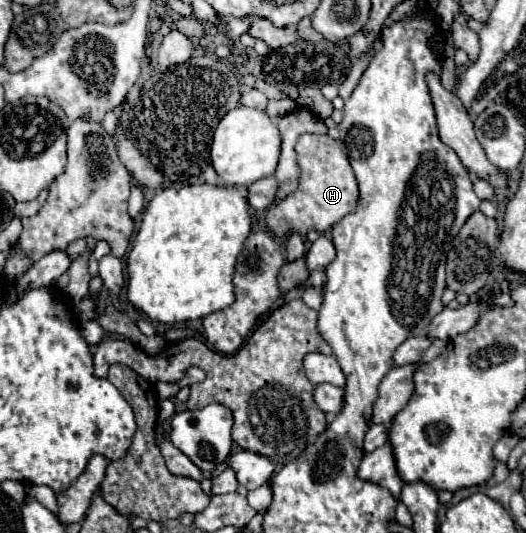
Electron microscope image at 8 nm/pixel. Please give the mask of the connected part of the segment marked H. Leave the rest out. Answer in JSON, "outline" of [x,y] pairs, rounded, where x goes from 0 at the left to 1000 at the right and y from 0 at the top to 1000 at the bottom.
{"outline":[[[572,253],[561,280],[565,302],[572,310],[568,351],[534,381],[519,385],[508,400],[508,422],[527,445],[549,433],[584,441],[591,430],[614,437],[629,430],[637,415],[648,415],[660,400],[671,400],[683,377],[683,347],[644,265],[622,253]]]}

